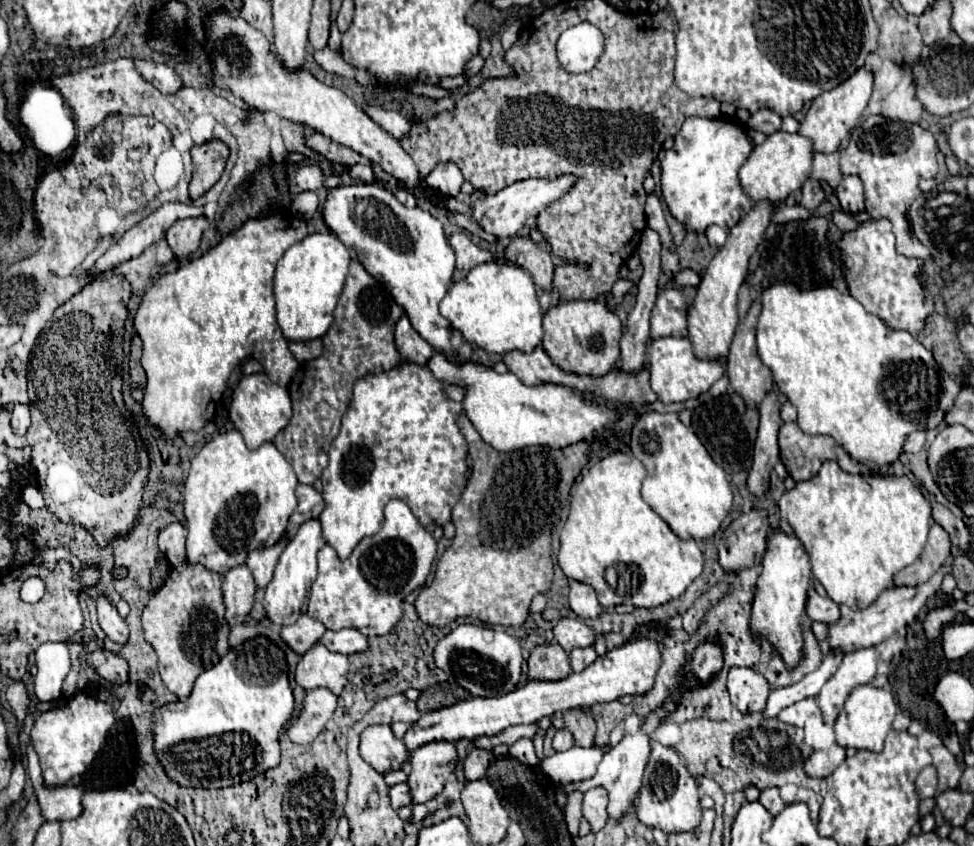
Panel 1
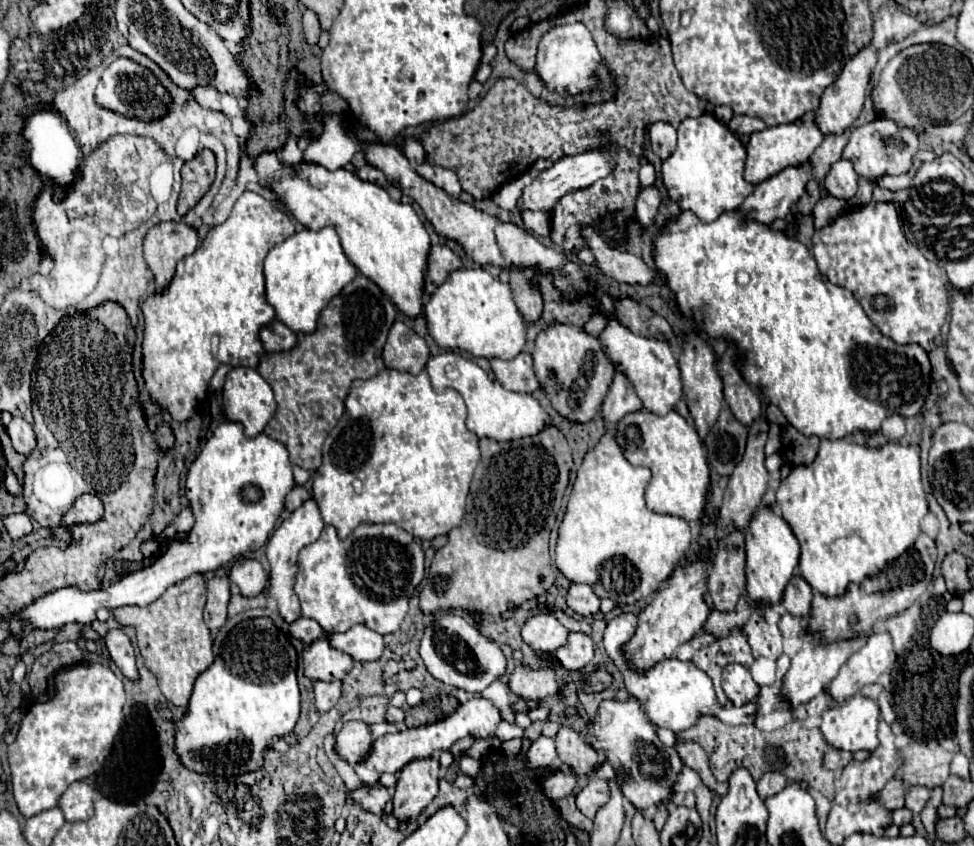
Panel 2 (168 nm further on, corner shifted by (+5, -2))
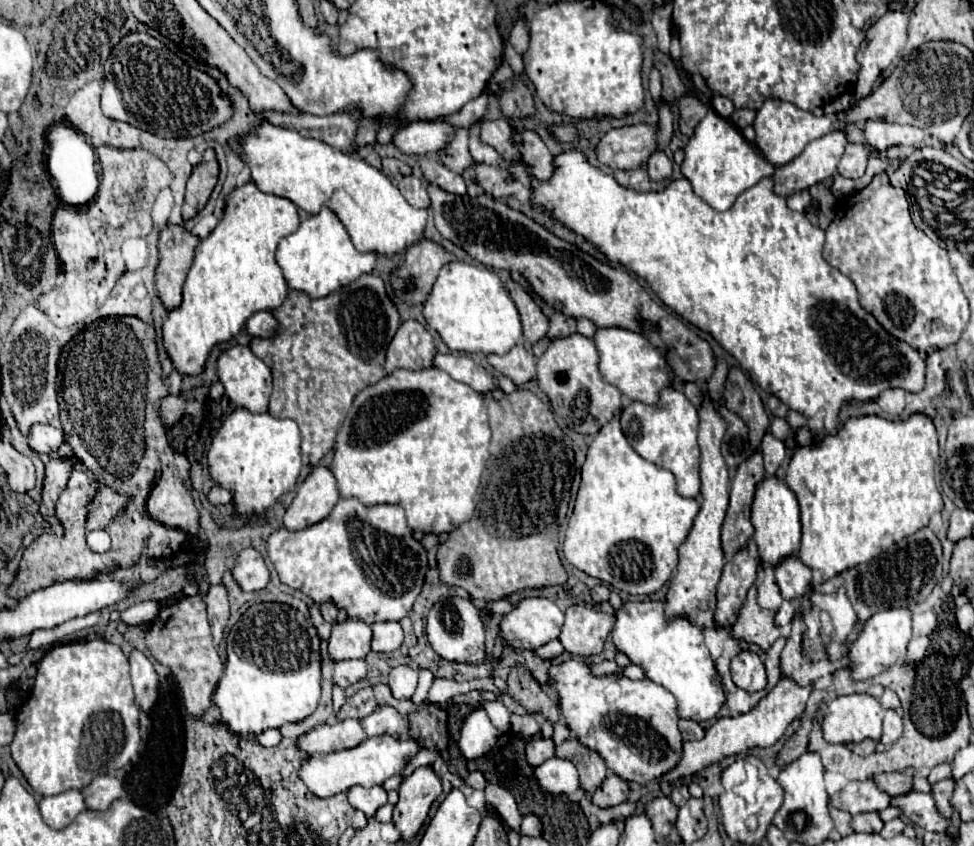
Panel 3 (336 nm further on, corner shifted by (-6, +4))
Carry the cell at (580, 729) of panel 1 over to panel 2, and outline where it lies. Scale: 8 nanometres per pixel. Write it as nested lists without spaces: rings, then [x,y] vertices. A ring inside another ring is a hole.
[[[562,726],[556,734],[558,756],[576,774],[586,774],[598,766],[598,752],[588,744],[588,740],[570,726]]]

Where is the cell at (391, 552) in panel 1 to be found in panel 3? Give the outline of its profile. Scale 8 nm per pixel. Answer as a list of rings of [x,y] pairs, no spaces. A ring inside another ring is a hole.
[[[341,498],[331,514],[319,524],[311,524],[295,532],[287,530],[285,526],[277,528],[269,536],[269,560],[273,562],[283,584],[301,590],[315,604],[333,600],[337,608],[345,608],[351,618],[365,620],[367,624],[389,620],[397,622],[407,616],[421,592],[427,572],[427,552],[413,538],[403,508],[393,504],[365,506],[357,498]]]

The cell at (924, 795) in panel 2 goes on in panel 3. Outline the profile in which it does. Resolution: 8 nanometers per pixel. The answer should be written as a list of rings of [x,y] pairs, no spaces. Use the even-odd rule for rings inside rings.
[[[883,772],[883,774],[871,776],[871,780],[879,784],[879,788],[883,788],[883,792],[887,792],[889,796],[907,794],[913,790],[913,778],[903,772],[889,772],[889,774]]]

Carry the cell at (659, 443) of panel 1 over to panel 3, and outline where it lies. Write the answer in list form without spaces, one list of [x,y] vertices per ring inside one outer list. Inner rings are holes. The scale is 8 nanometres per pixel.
[[[663,388],[663,396],[659,396],[659,404],[647,406],[641,402],[631,402],[623,410],[621,430],[633,450],[641,454],[645,460],[657,464],[659,468],[667,468],[677,480],[677,492],[687,498],[697,498],[699,494],[699,414],[697,408],[687,400],[687,396],[679,390]]]

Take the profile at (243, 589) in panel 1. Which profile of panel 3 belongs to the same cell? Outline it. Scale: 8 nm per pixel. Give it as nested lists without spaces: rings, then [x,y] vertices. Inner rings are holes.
[[[223,584],[211,586],[207,596],[205,596],[205,604],[207,604],[207,616],[209,616],[209,624],[213,630],[213,644],[219,646],[221,638],[223,638],[223,630],[225,624],[229,620],[229,602],[227,602],[227,588]]]

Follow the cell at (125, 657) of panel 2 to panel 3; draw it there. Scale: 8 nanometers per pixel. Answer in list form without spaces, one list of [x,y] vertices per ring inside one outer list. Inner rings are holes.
[[[133,650],[133,654],[129,656],[129,664],[131,664],[131,682],[135,690],[135,702],[143,712],[149,714],[159,694],[157,672],[153,664],[147,660],[147,656],[141,654],[139,650]]]

